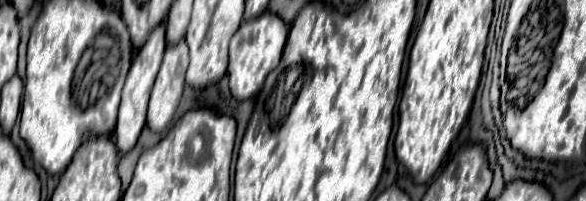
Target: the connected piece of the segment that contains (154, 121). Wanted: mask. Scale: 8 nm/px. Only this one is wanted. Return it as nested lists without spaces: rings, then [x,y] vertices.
[[[178,41],[176,45],[166,45],[162,67],[152,87],[146,115],[146,123],[152,131],[164,131],[172,123],[174,111],[182,97],[186,67],[188,45],[184,41]]]

